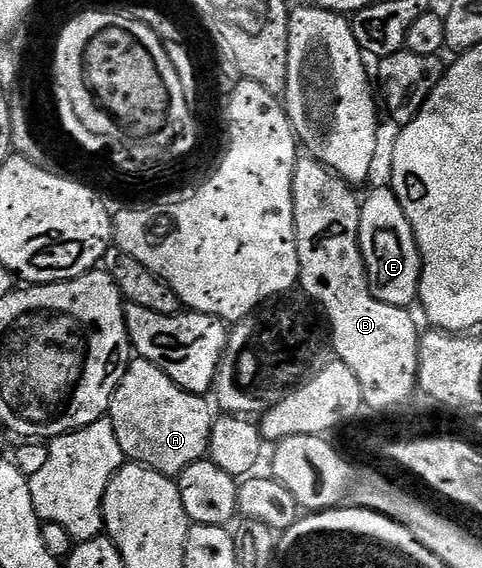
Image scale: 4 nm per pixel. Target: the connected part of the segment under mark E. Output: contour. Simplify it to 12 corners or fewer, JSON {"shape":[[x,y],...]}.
{"shape":[[390,187],[360,202],[375,297],[417,304],[424,261]]}

